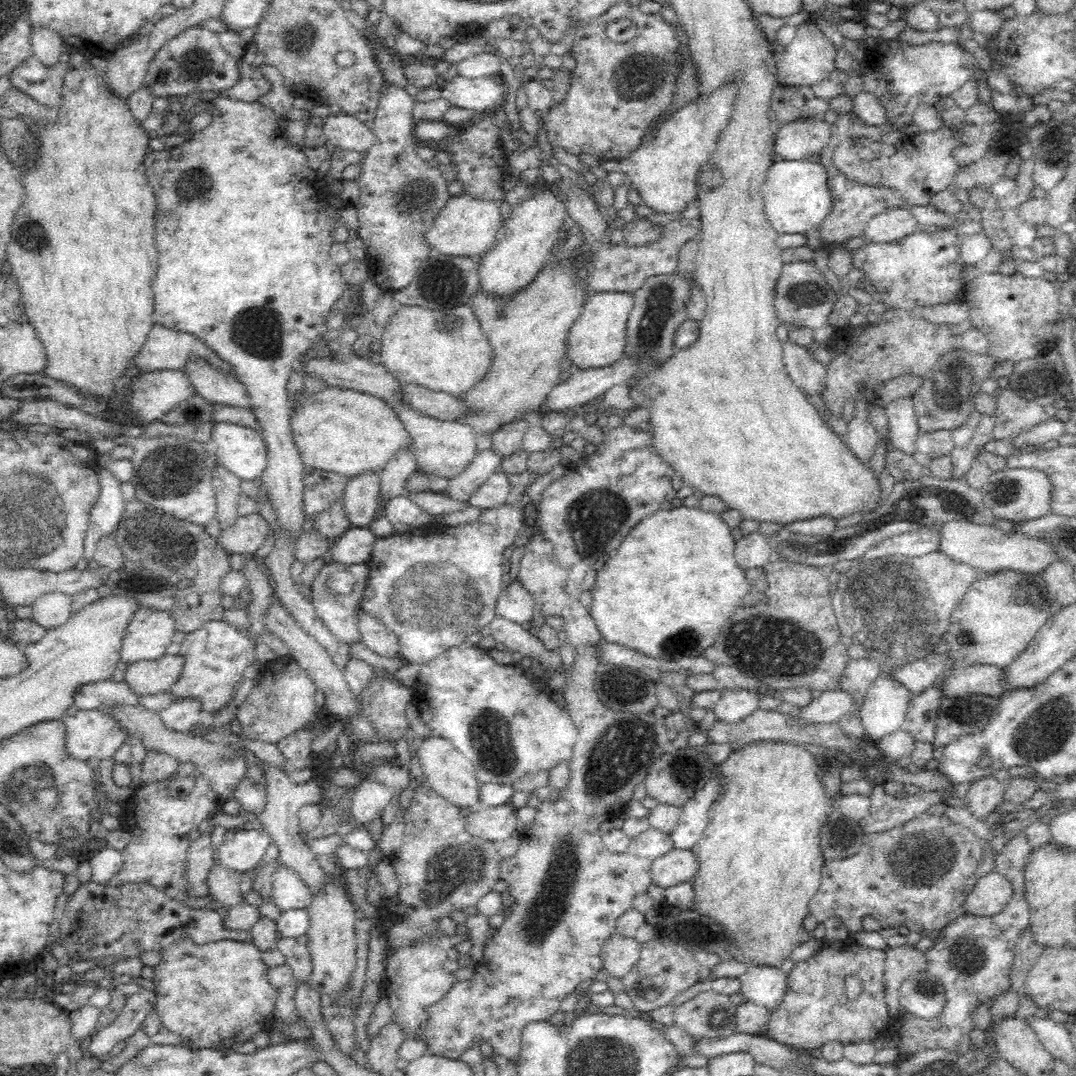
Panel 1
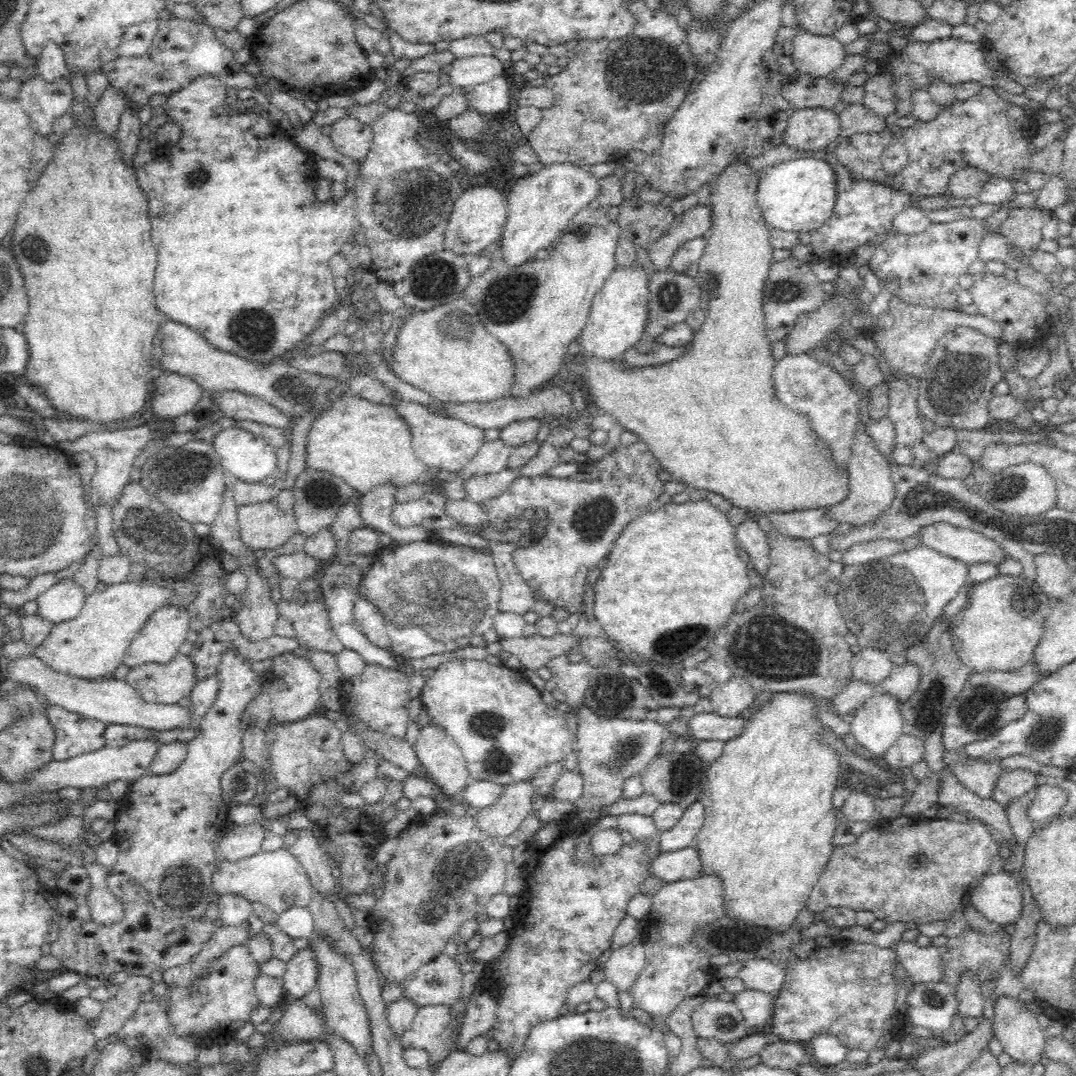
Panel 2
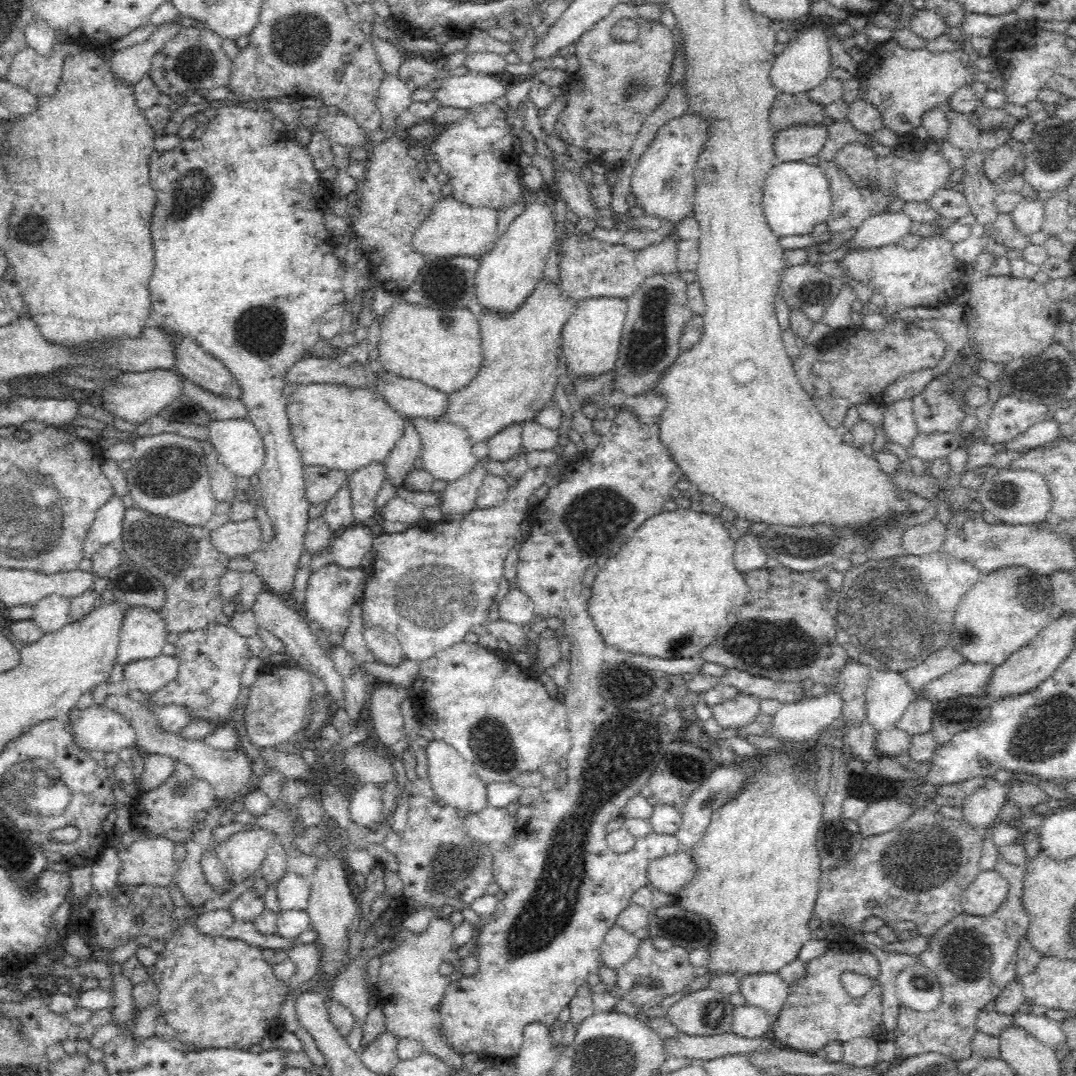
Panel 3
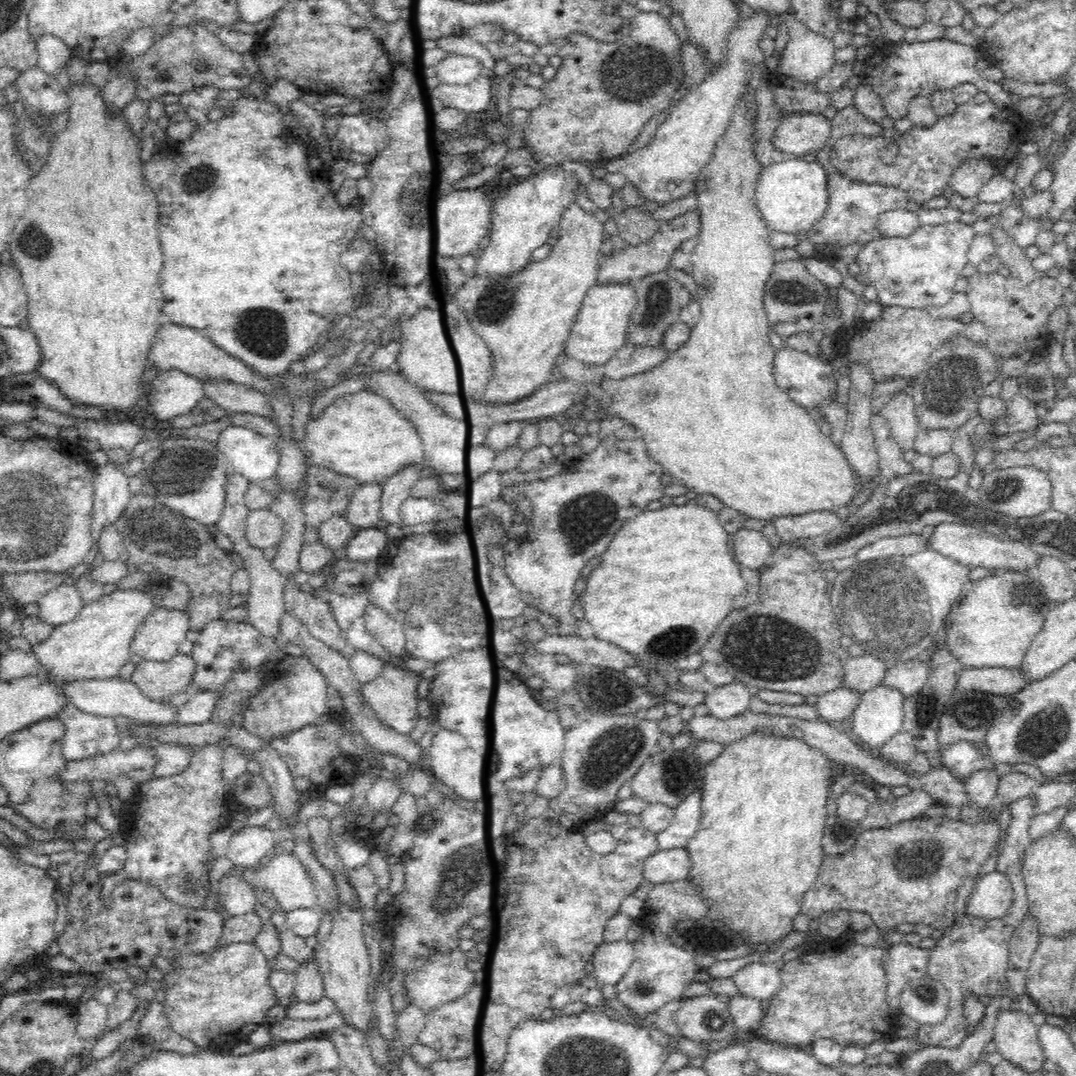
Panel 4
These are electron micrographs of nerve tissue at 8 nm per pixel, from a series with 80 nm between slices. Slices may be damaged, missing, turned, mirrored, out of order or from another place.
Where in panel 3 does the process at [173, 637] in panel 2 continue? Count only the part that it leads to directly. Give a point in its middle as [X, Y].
[143, 634]

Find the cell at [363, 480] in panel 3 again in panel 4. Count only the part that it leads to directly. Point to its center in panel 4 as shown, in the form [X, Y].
[364, 514]

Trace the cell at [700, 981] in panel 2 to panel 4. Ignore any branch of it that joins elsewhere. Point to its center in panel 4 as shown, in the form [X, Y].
[660, 973]

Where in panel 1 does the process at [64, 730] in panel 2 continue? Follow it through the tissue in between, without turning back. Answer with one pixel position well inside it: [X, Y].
[90, 734]

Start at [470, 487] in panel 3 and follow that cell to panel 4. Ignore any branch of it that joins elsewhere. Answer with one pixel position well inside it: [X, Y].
[478, 460]

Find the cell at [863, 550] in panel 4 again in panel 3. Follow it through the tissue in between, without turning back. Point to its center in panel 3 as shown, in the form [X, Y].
[925, 539]

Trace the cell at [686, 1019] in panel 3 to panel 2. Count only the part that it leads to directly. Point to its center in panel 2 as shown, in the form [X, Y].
[725, 1022]

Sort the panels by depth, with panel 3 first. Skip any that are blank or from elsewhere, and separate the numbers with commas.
3, 1, 4, 2

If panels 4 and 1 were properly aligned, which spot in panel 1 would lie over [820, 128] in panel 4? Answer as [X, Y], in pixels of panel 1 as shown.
[825, 128]

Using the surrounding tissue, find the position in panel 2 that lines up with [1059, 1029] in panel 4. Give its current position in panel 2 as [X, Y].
[1061, 1029]

